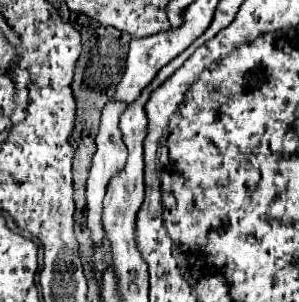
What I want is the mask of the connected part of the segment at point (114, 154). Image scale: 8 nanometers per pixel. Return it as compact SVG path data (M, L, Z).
M108 101L102 109L102 123L100 123L100 131L98 131L98 137L96 137L96 145L98 145L98 151L96 155L92 157L92 167L90 167L90 177L88 177L88 183L86 183L86 201L88 201L88 209L86 209L86 217L88 217L88 227L92 231L92 241L94 241L94 271L96 271L96 277L100 281L102 277L102 269L104 269L104 263L102 263L102 253L100 253L100 241L102 241L102 199L104 199L104 191L106 191L106 185L108 181L112 179L112 175L118 173L118 169L124 165L126 161L126 149L124 149L124 143L122 143L122 135L120 135L120 129L118 129L118 117L120 113L126 109L124 107L126 103L124 101Z

